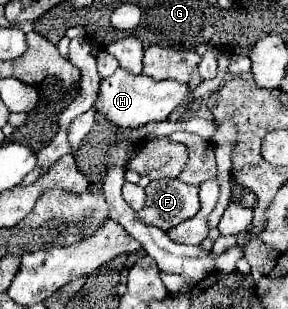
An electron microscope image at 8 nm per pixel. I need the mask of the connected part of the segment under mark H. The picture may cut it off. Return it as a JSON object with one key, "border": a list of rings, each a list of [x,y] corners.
{"border":[[[117,69],[111,77],[101,83],[101,101],[97,111],[103,113],[113,125],[119,127],[141,127],[151,121],[163,121],[169,113],[185,103],[191,95],[191,87],[177,81],[153,81],[147,75],[131,75],[125,69]]]}

